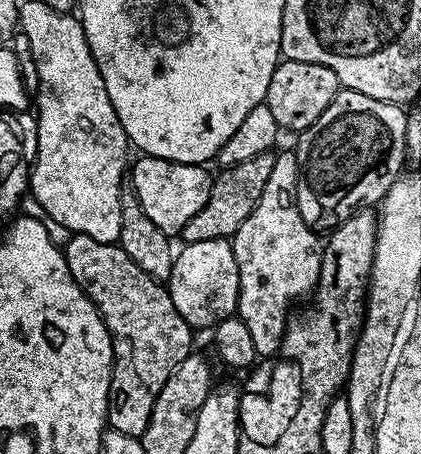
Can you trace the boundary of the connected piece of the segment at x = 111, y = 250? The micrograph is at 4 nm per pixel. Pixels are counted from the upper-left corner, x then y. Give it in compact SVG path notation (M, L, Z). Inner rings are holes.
M74 234L65 244L64 251L72 278L96 306L110 331L110 341L114 343L114 372L110 375L110 401L106 411L109 427L120 430L120 434L132 434L140 438L148 426L148 418L152 418L152 406L156 406L156 398L160 390L164 390L164 382L168 382L168 374L172 374L172 370L176 370L176 366L180 366L180 362L191 355L191 326L184 322L184 318L180 318L176 306L172 306L169 287L140 270L140 266L136 266L136 262L132 262L132 258L128 258L128 254L117 243L105 244L96 242L96 238Z

